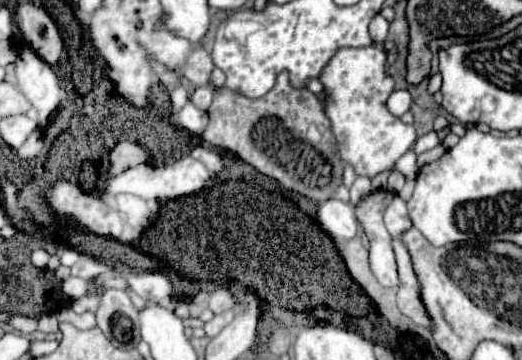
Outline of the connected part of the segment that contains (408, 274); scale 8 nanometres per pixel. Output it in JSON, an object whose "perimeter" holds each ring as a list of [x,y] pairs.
{"perimeter":[[[393,241],[393,247],[395,247],[395,257],[397,257],[397,265],[399,265],[399,279],[401,279],[399,293],[397,293],[397,305],[399,305],[401,313],[405,313],[417,325],[431,327],[433,325],[431,317],[427,315],[427,309],[425,309],[423,301],[419,299],[419,279],[413,269],[411,255],[401,241]]]}

